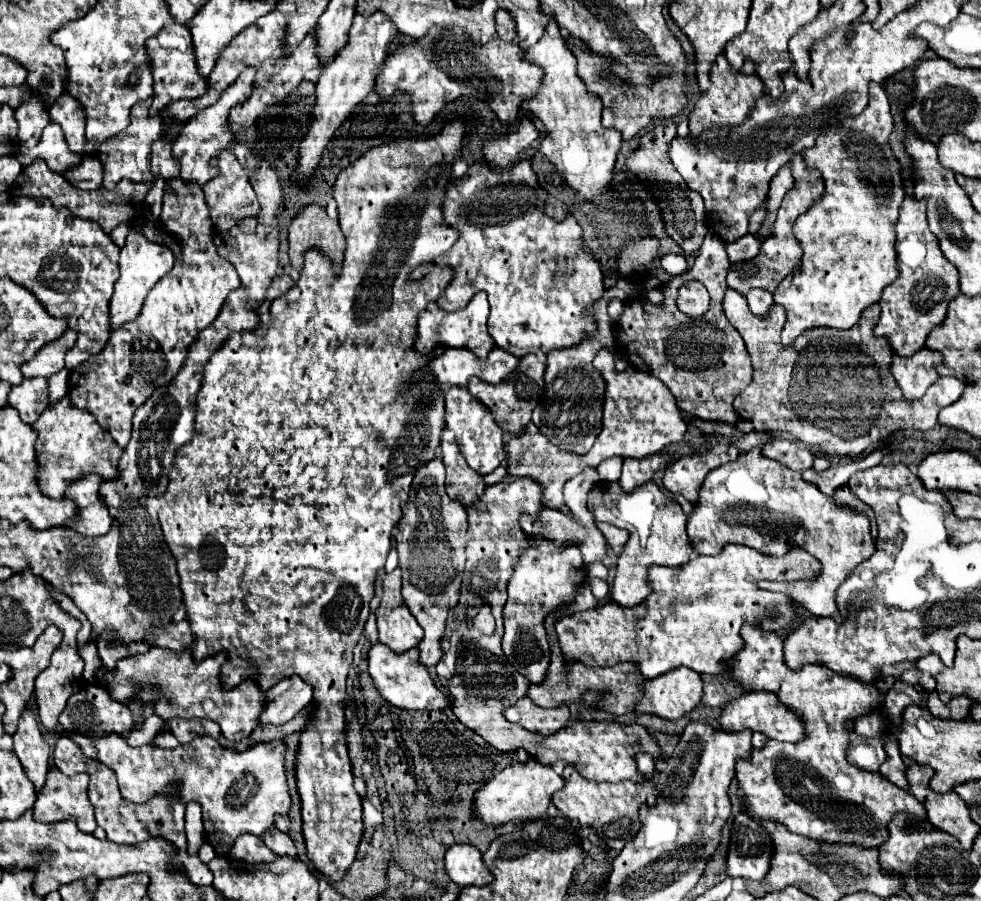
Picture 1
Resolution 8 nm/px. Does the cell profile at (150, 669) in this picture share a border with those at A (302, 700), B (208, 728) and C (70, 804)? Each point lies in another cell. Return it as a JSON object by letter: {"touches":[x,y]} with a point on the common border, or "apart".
{"A":{"touches":[263,709]},"B":{"touches":[198,717]},"C":"apart"}

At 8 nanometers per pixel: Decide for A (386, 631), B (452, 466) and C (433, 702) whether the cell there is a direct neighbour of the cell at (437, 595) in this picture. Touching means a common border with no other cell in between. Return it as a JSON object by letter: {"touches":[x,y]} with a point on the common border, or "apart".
{"A":{"touches":[408,607]},"B":{"touches":[446,490]},"C":{"touches":[418,658]}}

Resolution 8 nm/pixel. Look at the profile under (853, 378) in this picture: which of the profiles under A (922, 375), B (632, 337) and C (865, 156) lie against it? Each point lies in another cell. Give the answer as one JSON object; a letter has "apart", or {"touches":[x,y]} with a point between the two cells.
{"A":{"touches":[899,385]},"B":{"touches":[745,348]},"C":{"touches":[783,326]}}

